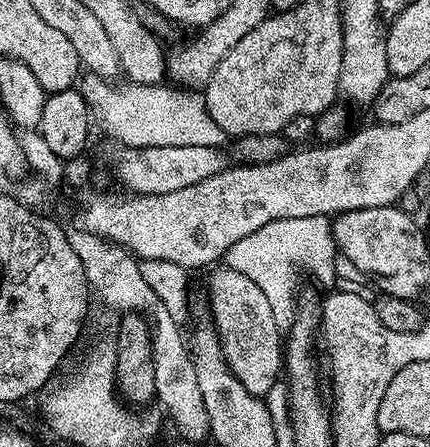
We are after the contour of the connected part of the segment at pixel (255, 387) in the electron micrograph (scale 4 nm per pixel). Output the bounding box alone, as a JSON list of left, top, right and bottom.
[206,267,284,398]

